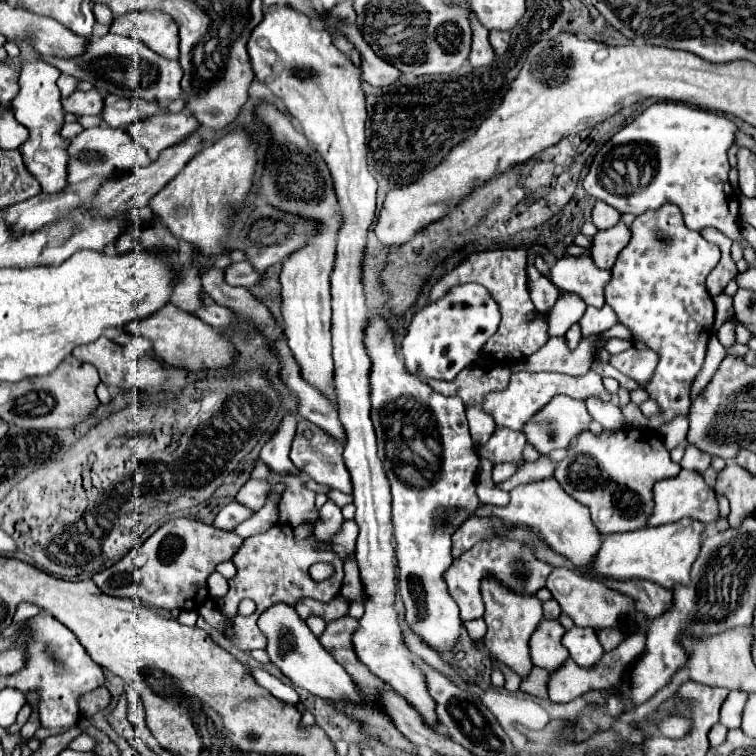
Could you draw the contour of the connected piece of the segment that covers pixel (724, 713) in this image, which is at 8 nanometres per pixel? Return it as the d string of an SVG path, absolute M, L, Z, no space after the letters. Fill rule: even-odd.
M731 692L721 706L721 724L727 728L739 728L745 702L747 702L747 692Z

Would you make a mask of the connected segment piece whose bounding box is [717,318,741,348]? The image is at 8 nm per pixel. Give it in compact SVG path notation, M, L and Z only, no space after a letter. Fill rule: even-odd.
M733 318L733 320L729 320L729 322L725 322L723 326L721 326L721 330L717 332L717 338L725 348L731 348L733 344L735 344L735 328L737 328L737 324L741 324L737 318Z

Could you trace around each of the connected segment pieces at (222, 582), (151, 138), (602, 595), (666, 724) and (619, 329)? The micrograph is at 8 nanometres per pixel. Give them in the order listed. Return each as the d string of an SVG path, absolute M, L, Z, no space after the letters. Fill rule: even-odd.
M219 572L211 574L211 578L207 580L207 584L209 584L209 594L211 594L213 598L221 598L221 596L225 596L227 590L229 590L227 580L225 580Z
M159 112L155 116L133 122L127 132L137 146L147 150L151 160L157 160L165 148L187 140L197 128L199 122L195 122L195 118L185 112Z
M565 566L553 568L553 572L547 578L547 588L551 590L553 598L559 602L561 610L573 618L575 626L589 626L593 630L601 630L605 626L621 626L625 624L625 620L635 620L635 608L633 602L623 596L623 594L615 594L615 590L609 590L607 586L601 586L595 580L585 578L583 574L577 574L575 570L569 570Z
M667 718L667 720L659 720L657 722L657 730L663 734L663 736L671 736L671 738L683 738L687 734L687 728L689 728L689 722L683 718Z
M617 323L610 329L601 333L598 347L603 348L606 340L612 337L631 340L631 332L629 332L629 329L627 327L623 326L620 323Z

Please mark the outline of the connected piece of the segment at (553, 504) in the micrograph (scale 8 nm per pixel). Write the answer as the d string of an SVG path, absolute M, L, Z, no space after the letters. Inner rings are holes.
M547 478L541 482L533 482L527 486L517 486L511 492L511 502L507 506L497 507L484 505L475 511L475 516L479 518L501 518L503 522L511 524L525 524L531 528L537 528L545 542L561 556L571 560L571 564L583 572L587 572L595 556L601 548L603 534L597 530L589 516L589 508L575 502L569 494L563 494L563 488L555 482L555 478Z

